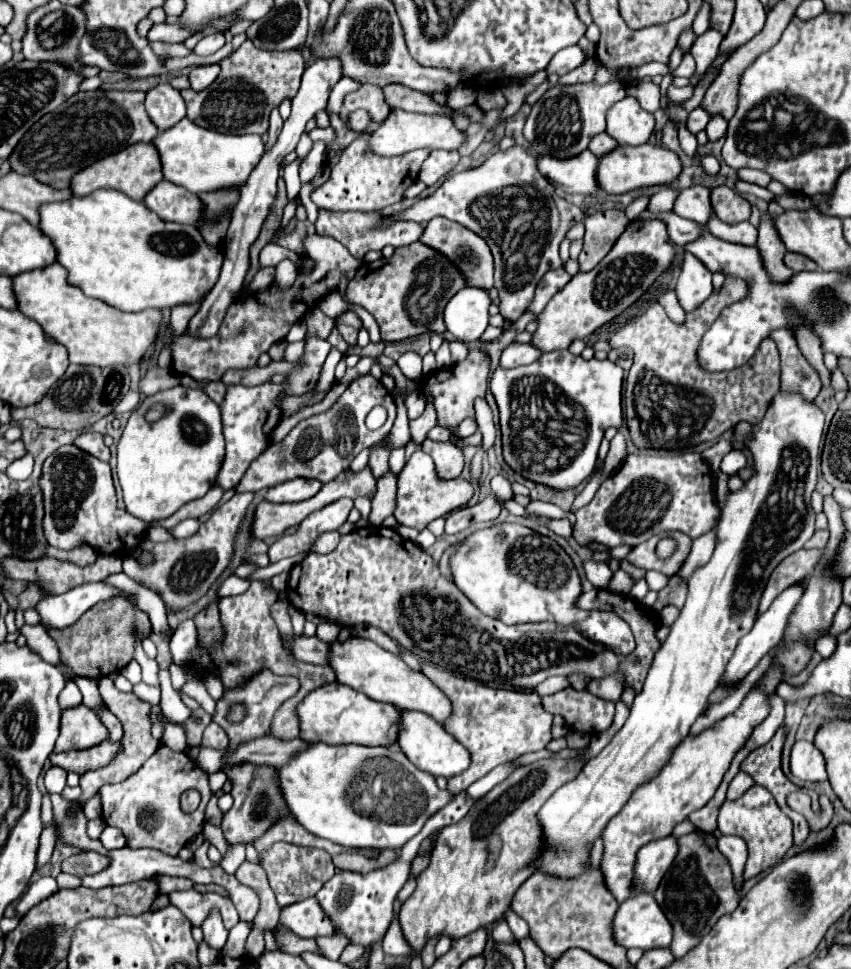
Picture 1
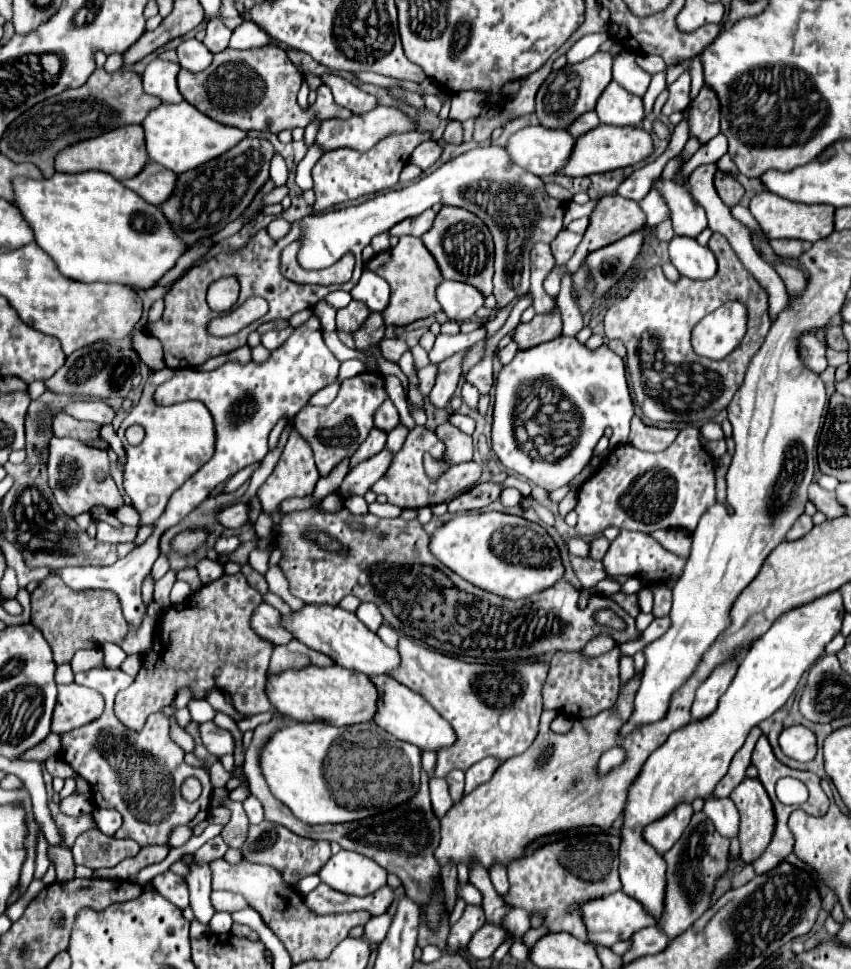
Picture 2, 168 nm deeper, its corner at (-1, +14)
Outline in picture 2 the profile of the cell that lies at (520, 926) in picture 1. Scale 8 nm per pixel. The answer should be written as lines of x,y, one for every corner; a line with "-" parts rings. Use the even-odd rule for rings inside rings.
493,866
493,870
489,870
491,874
491,882
497,890
499,896
505,896
509,894
509,882
507,882
507,870
503,866

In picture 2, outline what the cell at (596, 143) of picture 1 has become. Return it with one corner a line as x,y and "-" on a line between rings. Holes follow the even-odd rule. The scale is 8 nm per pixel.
593,112
593,114
583,114
577,122
573,122
573,126
569,126
569,132
575,136
575,138
579,138
581,134
587,134
589,130
593,130
593,128
597,128
601,122
599,122
599,118
597,118
597,114

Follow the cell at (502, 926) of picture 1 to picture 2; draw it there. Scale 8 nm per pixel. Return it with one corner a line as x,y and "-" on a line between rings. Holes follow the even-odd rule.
465,884
465,886
457,886
457,894
467,902
467,904
471,904
471,906
481,906
481,902
483,902
483,896
481,896
481,892
473,886
473,884

